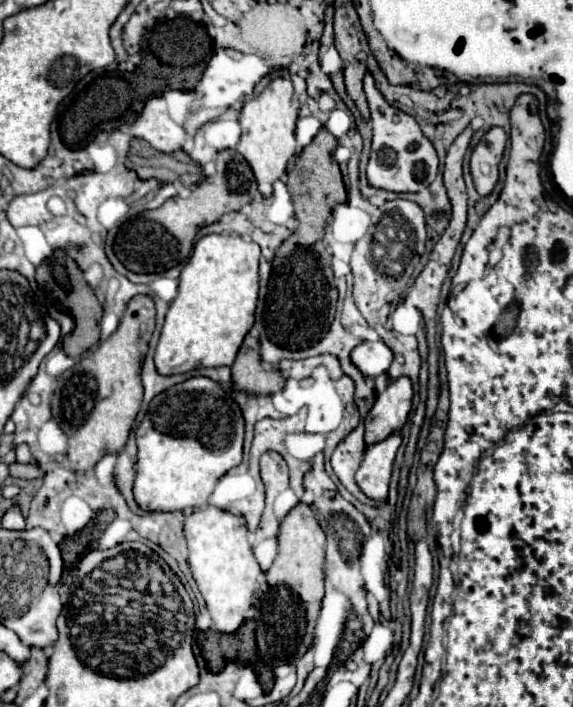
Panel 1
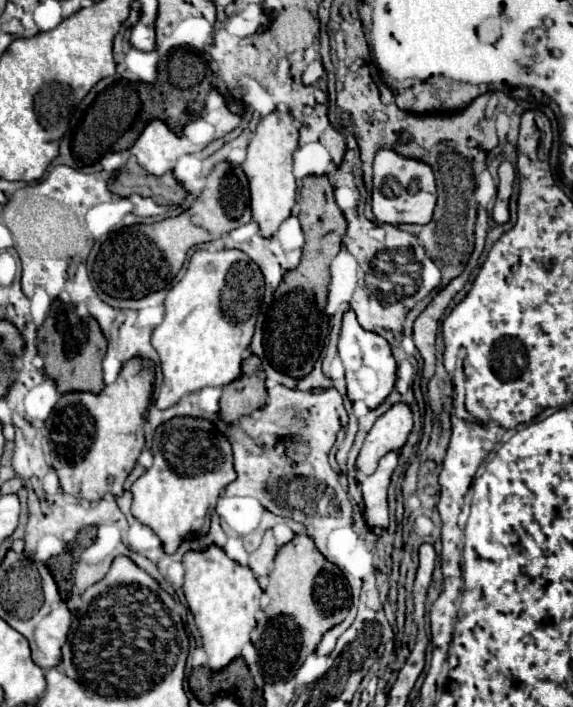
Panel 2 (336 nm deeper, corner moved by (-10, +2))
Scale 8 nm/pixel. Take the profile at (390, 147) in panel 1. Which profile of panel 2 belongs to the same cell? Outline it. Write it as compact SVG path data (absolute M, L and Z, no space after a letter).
M382 148L374 158L372 212L376 220L388 224L428 224L436 206L436 180L426 162L404 158L392 148Z

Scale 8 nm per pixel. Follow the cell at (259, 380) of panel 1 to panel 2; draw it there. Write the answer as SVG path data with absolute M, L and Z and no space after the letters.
M250 354L242 362L242 374L228 386L224 386L220 398L220 416L226 422L236 422L242 416L252 414L254 410L266 404L268 392L264 384L262 362L256 354Z

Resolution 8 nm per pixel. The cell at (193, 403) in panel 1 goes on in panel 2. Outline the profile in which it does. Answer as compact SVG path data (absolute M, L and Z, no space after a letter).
M178 416L156 428L152 440L152 454L154 454L154 464L132 484L132 496L134 496L132 514L136 520L150 526L160 536L166 552L176 552L176 548L184 538L188 538L188 534L208 532L210 528L208 516L214 510L220 492L230 482L236 480L232 446L222 432L216 432L216 426L210 420Z

